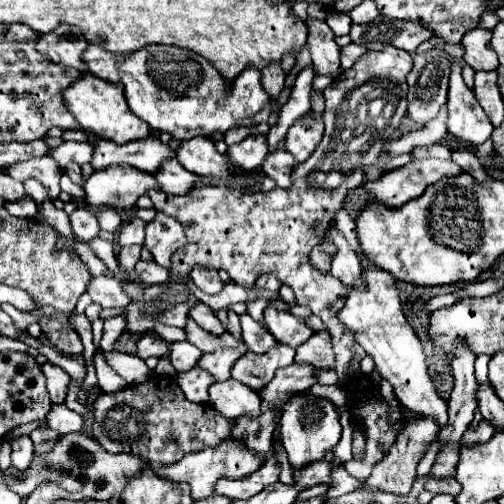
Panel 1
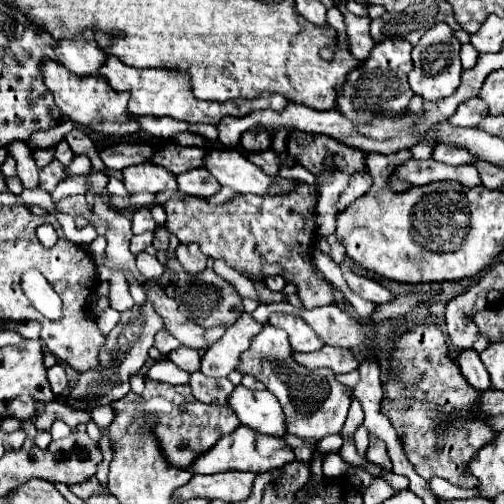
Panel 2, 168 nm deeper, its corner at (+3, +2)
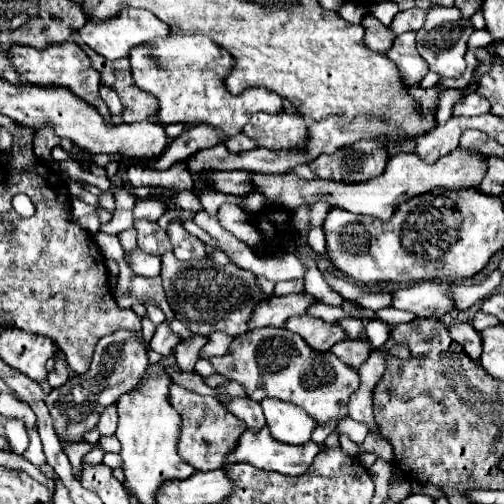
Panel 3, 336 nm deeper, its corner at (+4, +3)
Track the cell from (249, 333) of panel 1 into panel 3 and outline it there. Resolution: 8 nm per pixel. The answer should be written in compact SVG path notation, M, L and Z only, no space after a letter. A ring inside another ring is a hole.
M255 328L247 336L233 338L227 354L209 358L215 372L227 380L239 382L247 396L255 402L263 398L279 398L293 402L307 410L321 426L329 420L347 416L347 400L359 388L359 374L355 368L341 362L331 352L313 350L299 334L285 328Z

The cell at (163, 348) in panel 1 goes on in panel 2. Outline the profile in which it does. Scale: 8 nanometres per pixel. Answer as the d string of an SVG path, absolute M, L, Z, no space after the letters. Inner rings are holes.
M160 331L156 333L154 337L154 347L162 353L162 355L168 355L172 349L176 349L180 345L180 341L176 337L172 337L168 331Z

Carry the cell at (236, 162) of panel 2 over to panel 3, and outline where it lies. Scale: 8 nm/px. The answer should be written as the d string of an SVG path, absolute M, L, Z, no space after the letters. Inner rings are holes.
M457 146L451 154L439 158L435 164L425 164L419 160L419 156L411 152L399 152L389 158L389 164L383 172L383 176L377 176L375 180L367 180L363 184L339 184L333 180L303 180L295 174L253 174L255 188L265 194L265 198L275 204L281 210L295 212L301 206L309 206L317 200L323 200L331 206L349 210L353 214L365 214L379 218L387 222L397 206L413 196L431 192L433 188L447 188L447 190L459 190L459 188L477 188L487 172L487 156L483 156L477 150L461 148Z

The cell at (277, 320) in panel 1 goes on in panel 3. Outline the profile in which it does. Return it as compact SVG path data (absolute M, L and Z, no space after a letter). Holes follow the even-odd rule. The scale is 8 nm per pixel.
M313 316L293 318L285 324L285 328L299 334L303 340L307 340L307 344L311 344L311 348L317 348L319 352L327 352L333 348L333 344L347 338L345 330L341 326L329 324L329 322L313 318Z

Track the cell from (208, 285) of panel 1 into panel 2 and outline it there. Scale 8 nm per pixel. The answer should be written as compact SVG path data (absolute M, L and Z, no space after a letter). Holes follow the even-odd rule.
M178 245L176 259L184 267L184 271L190 275L202 273L206 269L206 261L208 261L208 257L204 257L204 253L200 251L198 245Z

